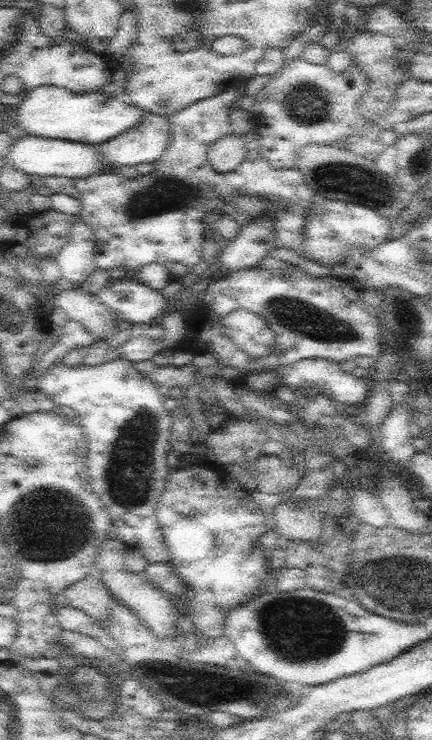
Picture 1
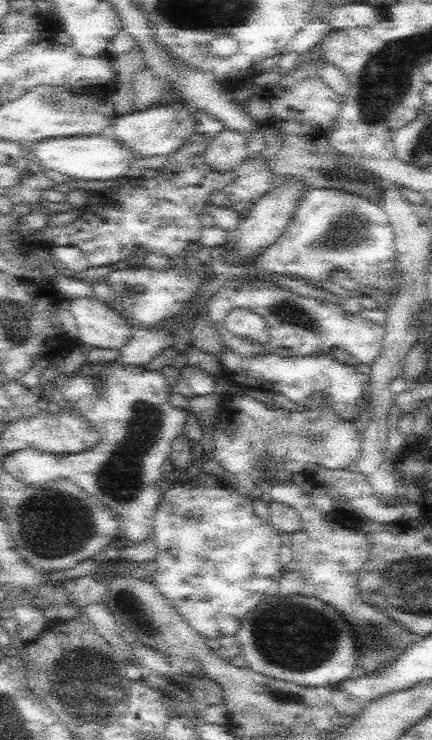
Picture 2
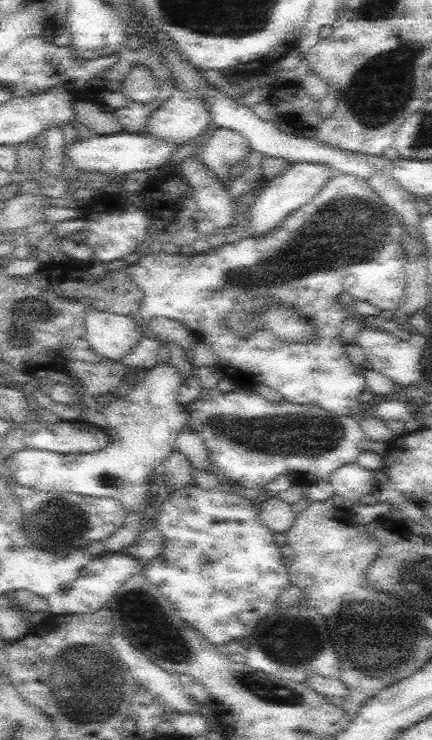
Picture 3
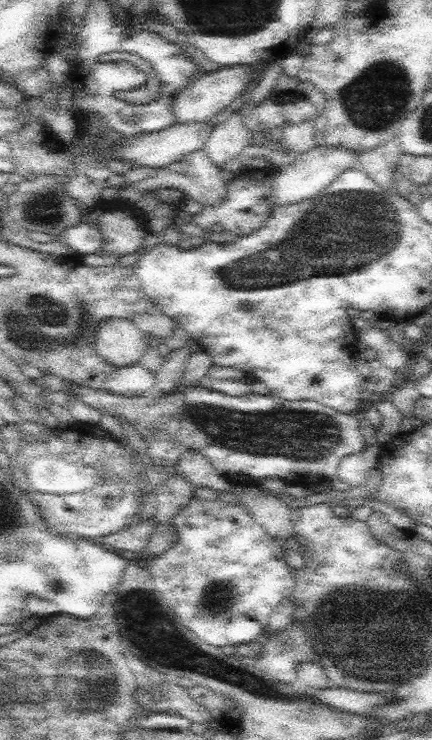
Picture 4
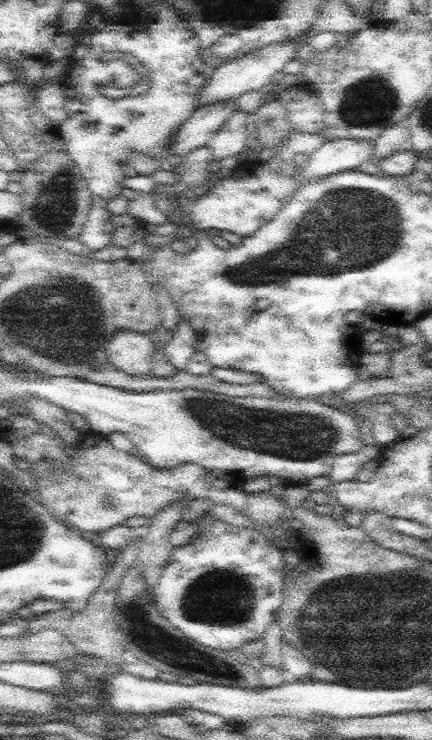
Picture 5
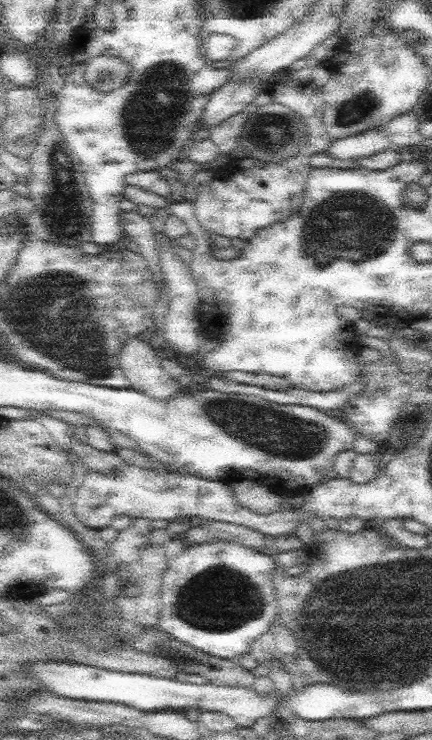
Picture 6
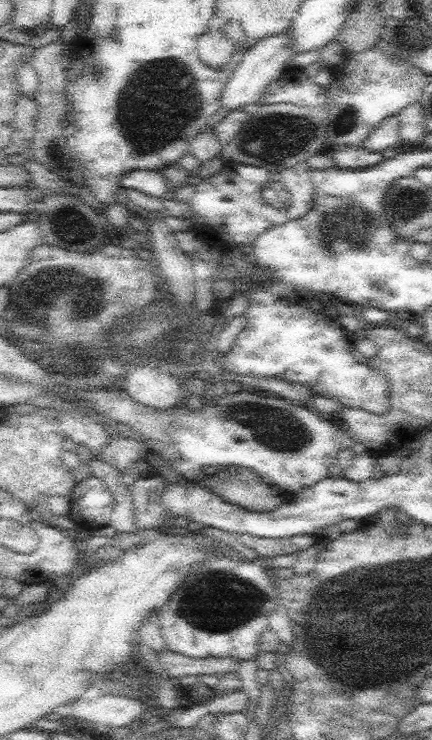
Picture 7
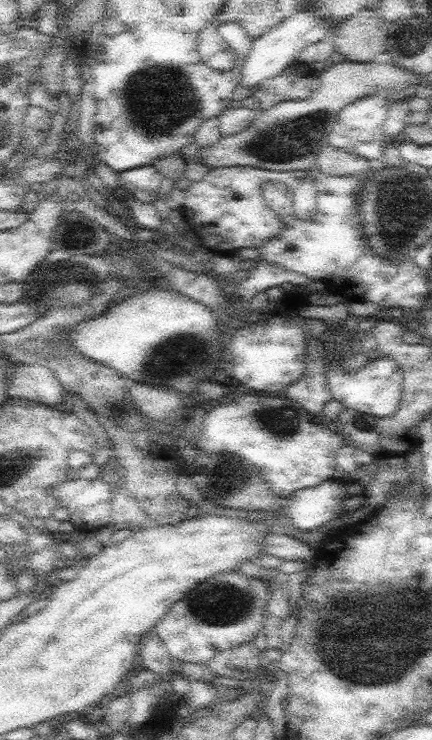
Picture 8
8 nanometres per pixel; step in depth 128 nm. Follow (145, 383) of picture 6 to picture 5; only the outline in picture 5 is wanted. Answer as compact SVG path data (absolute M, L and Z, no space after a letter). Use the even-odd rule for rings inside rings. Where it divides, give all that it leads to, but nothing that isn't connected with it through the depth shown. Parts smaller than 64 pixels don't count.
M134 330L115 332L107 344L110 362L122 372L134 376L151 374L154 351L155 344L146 333Z

